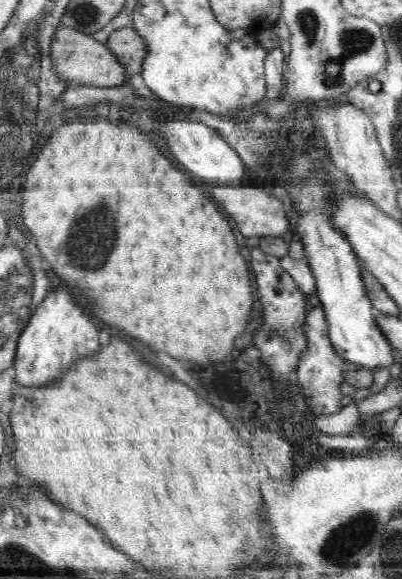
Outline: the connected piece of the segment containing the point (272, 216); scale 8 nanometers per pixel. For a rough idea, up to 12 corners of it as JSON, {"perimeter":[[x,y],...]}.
{"perimeter":[[233,185],[207,188],[245,237],[289,230],[281,199]]}

